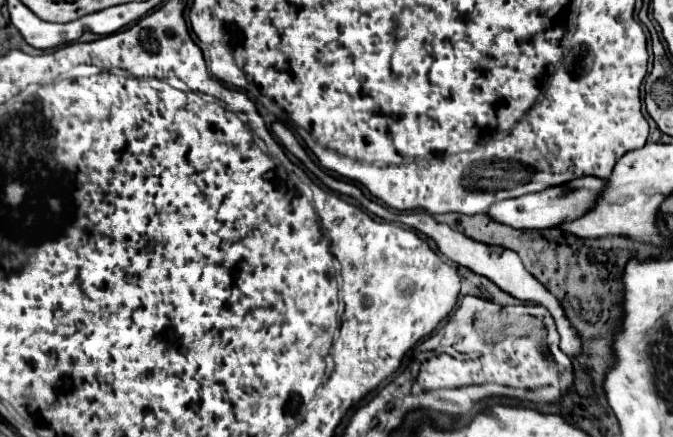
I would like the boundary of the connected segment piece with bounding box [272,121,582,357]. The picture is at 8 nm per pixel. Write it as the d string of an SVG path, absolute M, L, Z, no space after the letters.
M276 121L276 123L272 123L272 131L274 131L274 135L278 137L278 141L280 141L294 157L298 157L298 159L306 165L306 169L312 171L312 173L314 173L328 189L338 191L338 193L342 193L342 195L348 195L348 197L356 199L366 211L378 215L380 219L386 219L386 221L402 221L404 225L416 229L418 233L424 233L426 237L430 237L430 239L438 245L440 253L446 255L450 261L454 261L454 263L460 265L460 267L468 267L468 269L472 269L474 273L478 273L478 275L482 275L482 277L488 277L488 279L494 281L502 291L514 295L516 299L520 299L520 301L532 301L532 303L544 305L544 307L550 311L550 315L554 317L554 321L556 321L558 335L560 335L560 349L562 349L568 357L580 355L580 343L582 343L582 341L580 341L580 337L576 335L576 331L570 327L568 319L564 317L564 309L562 309L560 301L558 301L556 297L552 297L552 295L546 291L546 287L542 287L542 285L540 285L540 283L524 269L524 265L522 265L522 261L520 261L520 257L518 257L516 251L510 251L510 249L504 249L504 247L496 247L496 245L486 245L486 243L474 241L474 239L466 237L464 233L458 233L458 231L450 229L446 223L436 223L436 219L434 219L430 213L424 213L424 211L418 211L418 213L394 213L392 209L388 209L388 207L384 207L384 205L380 205L380 203L372 203L372 201L370 201L356 185L352 185L352 183L348 183L348 181L334 179L334 177L330 177L322 167L318 167L318 165L308 157L308 153L302 149L302 145L296 141L294 133L292 133L286 125L282 125L280 121Z

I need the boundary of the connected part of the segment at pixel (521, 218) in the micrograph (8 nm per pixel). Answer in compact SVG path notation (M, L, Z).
M596 177L572 179L572 183L564 183L560 187L550 187L540 193L492 203L490 209L486 211L486 215L490 219L496 219L496 223L504 223L514 229L550 229L562 221L570 221L570 219L576 219L576 217L588 213L592 207L592 199L600 193L600 189L604 189L604 185L606 185L606 181L596 179Z

